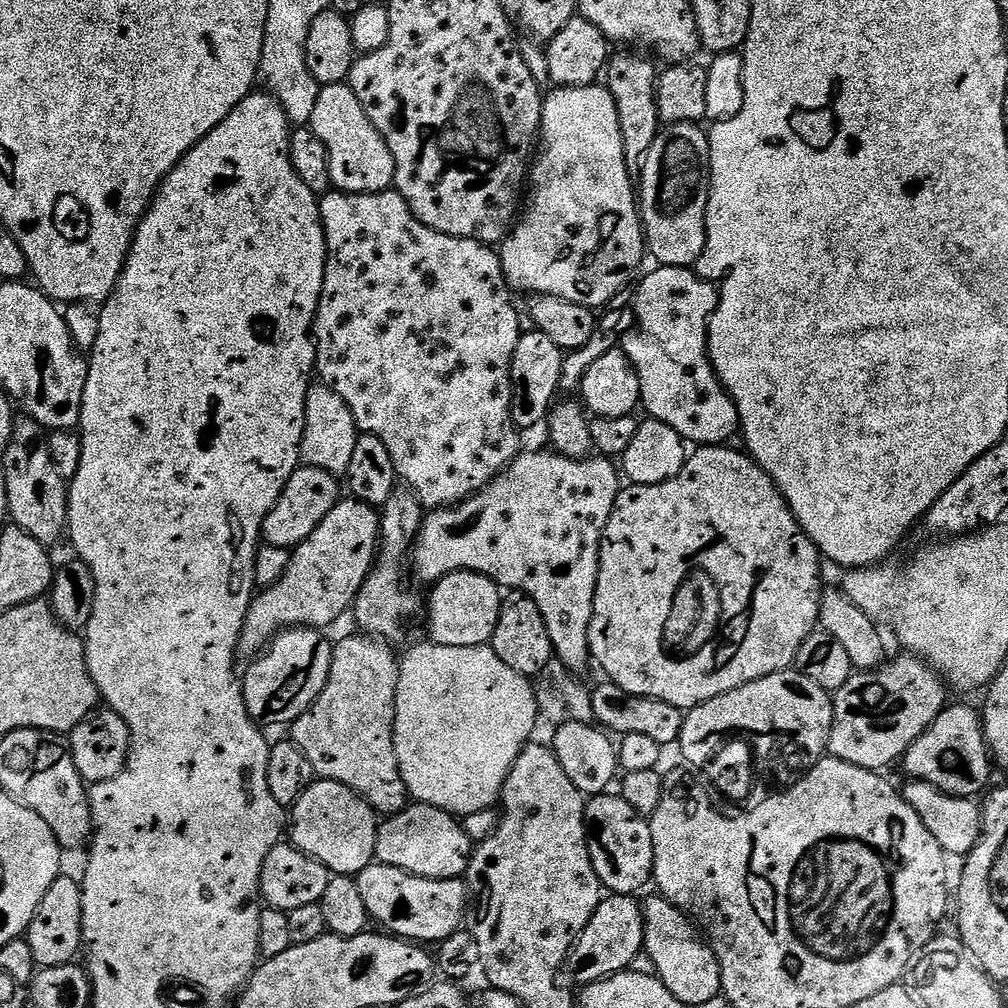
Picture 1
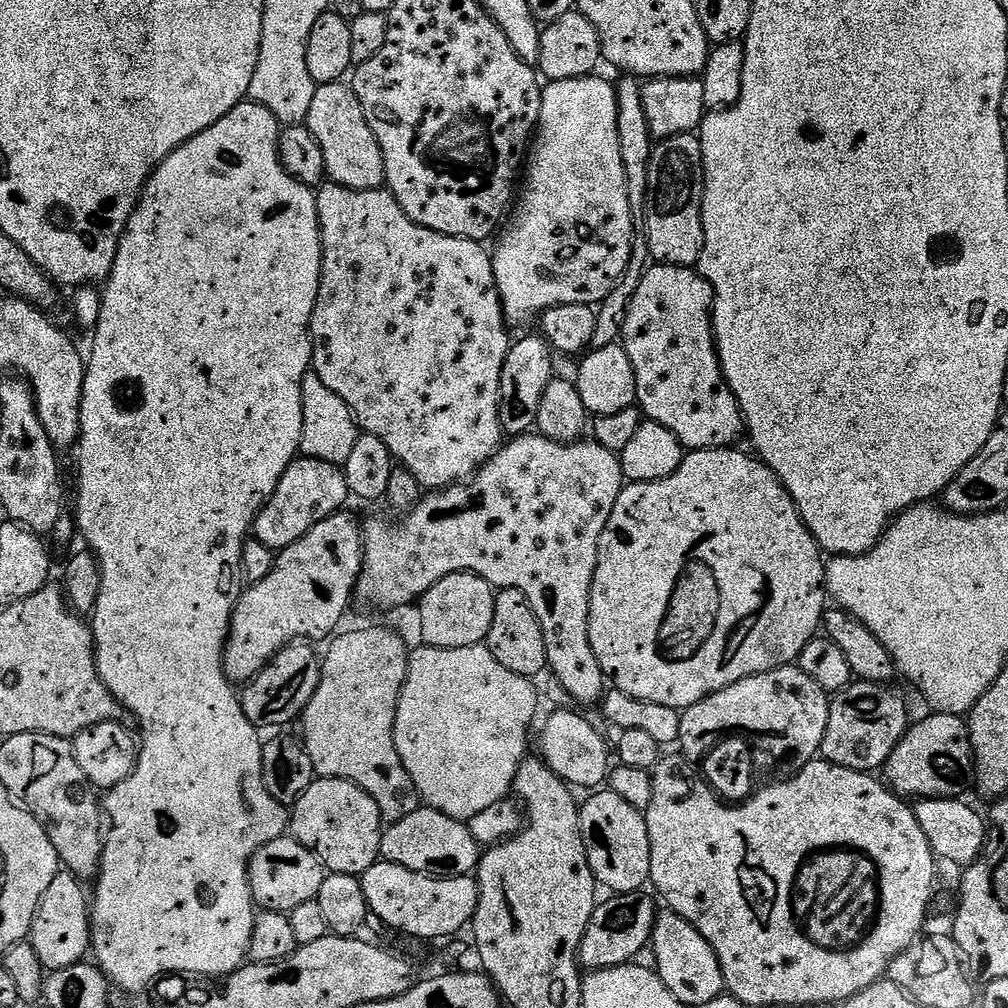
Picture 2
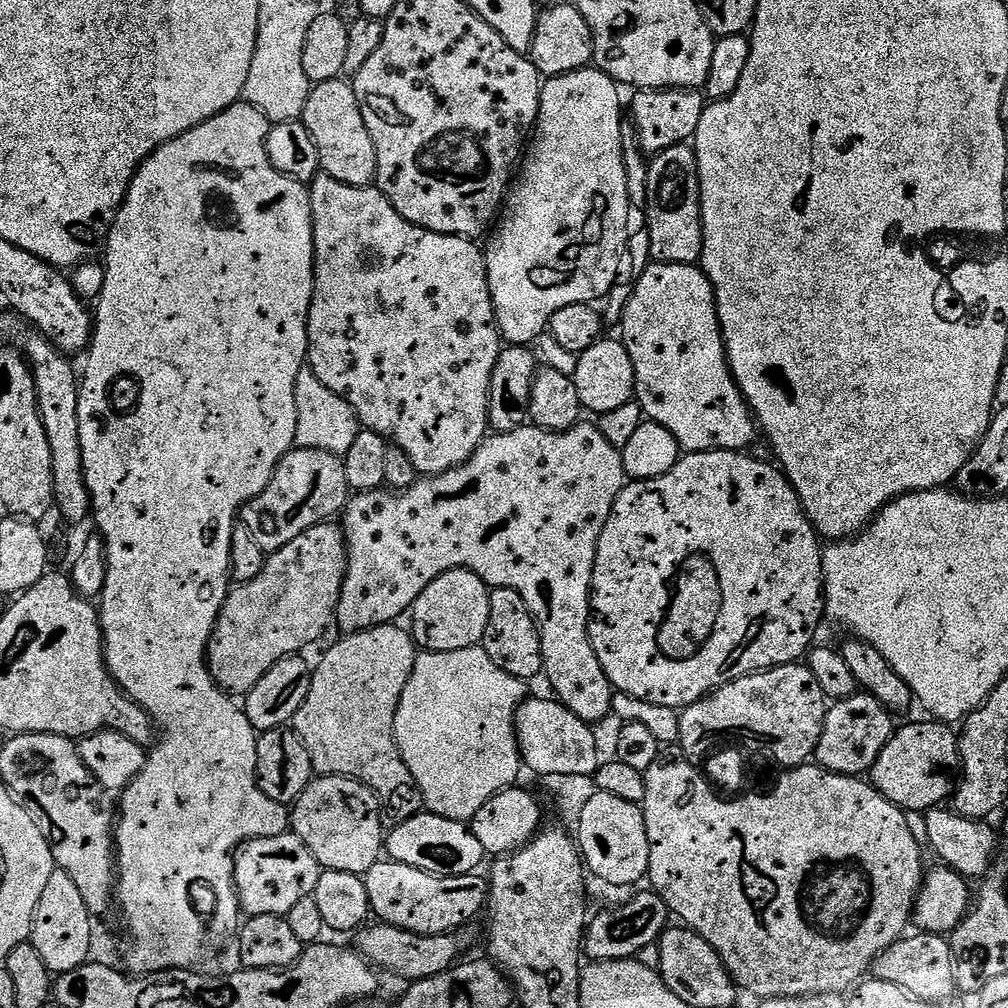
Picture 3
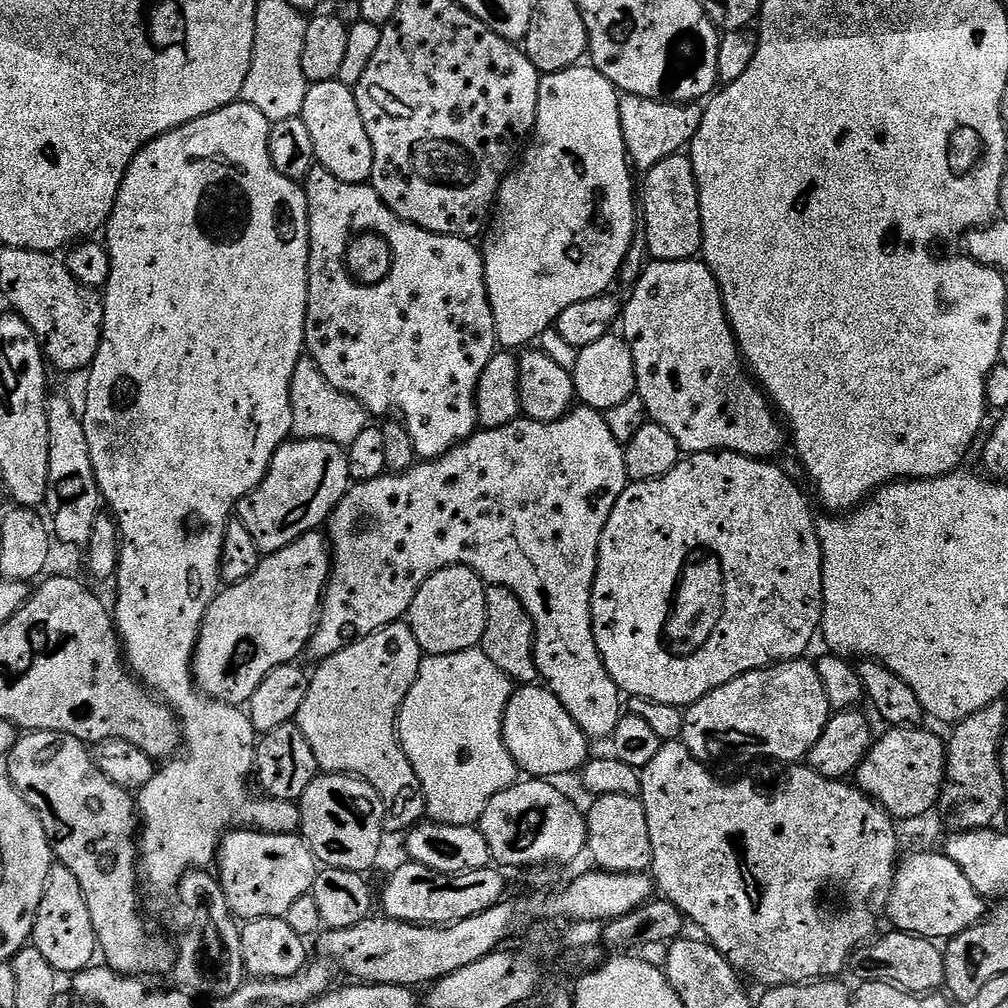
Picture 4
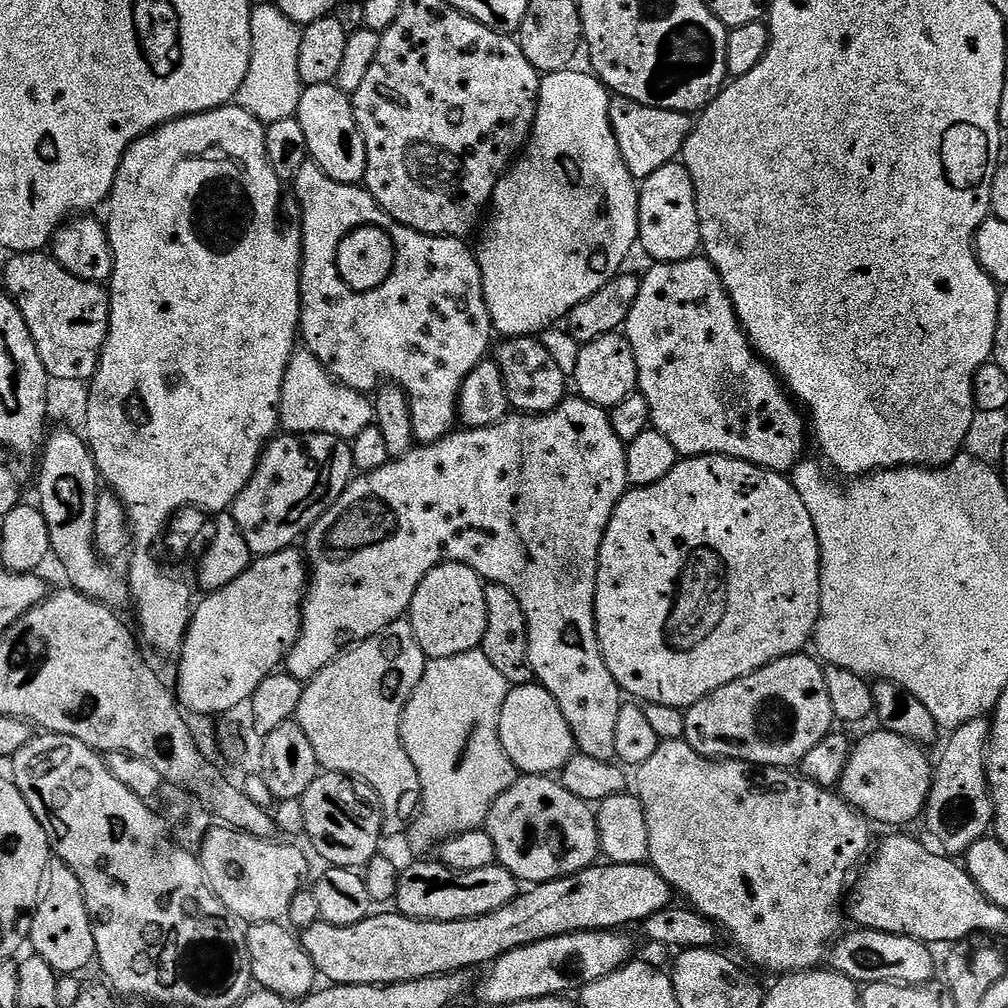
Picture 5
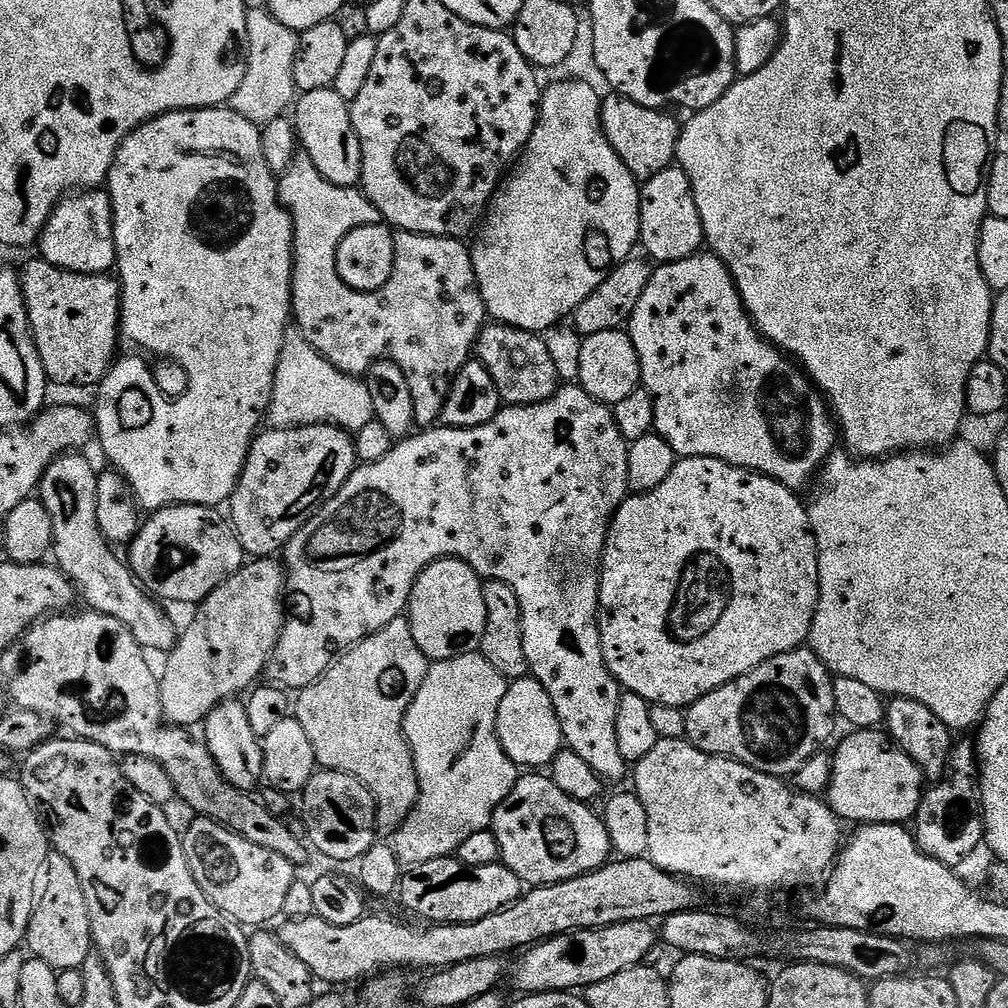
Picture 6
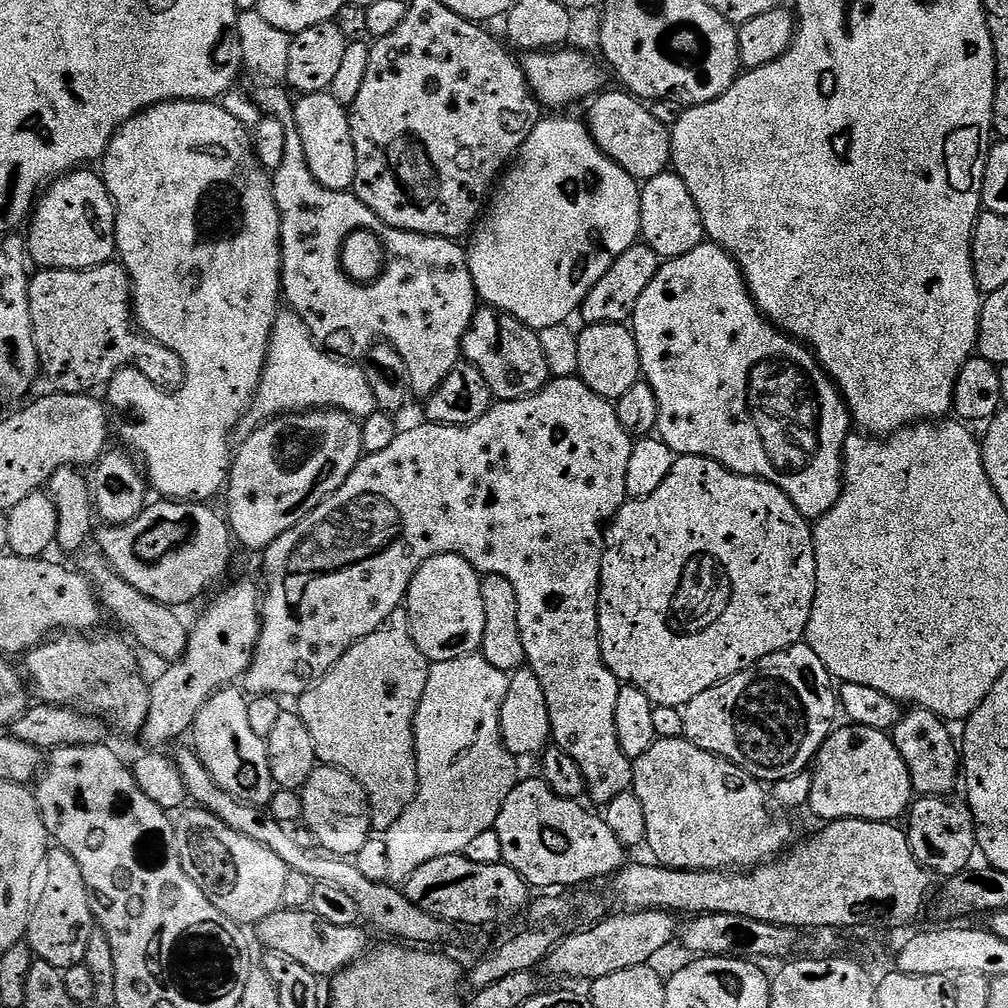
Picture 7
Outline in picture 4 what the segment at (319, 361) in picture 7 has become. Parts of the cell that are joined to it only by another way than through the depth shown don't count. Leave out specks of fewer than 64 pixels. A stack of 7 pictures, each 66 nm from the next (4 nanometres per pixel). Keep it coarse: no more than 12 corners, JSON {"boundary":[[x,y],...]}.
{"boundary":[[310,358],[290,386],[292,436],[347,446],[370,413]]}

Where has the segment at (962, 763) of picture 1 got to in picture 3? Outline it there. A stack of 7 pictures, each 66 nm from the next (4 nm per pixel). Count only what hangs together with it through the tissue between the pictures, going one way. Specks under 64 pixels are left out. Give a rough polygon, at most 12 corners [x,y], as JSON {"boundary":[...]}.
{"boundary":[[924,718],[897,727],[870,783],[905,813],[955,793],[960,742]]}

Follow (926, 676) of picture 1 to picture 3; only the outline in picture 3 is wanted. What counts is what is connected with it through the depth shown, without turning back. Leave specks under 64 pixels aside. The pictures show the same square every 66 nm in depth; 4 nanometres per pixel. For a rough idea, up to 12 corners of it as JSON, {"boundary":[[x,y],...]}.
{"boundary":[[863,690],[824,715],[815,763],[871,773],[893,713]]}

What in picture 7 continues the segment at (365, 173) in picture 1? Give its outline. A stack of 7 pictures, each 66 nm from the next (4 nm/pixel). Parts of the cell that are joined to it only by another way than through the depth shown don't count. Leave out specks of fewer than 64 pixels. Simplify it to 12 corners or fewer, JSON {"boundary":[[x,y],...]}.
{"boundary":[[331,91],[295,101],[310,174],[349,191],[356,173],[349,109]]}

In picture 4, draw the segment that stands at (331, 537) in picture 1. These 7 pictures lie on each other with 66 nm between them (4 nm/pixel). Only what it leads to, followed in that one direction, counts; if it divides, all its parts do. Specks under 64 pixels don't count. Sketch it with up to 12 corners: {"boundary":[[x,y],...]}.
{"boundary":[[319,531],[217,592],[197,689],[244,706],[311,645],[331,575]]}

